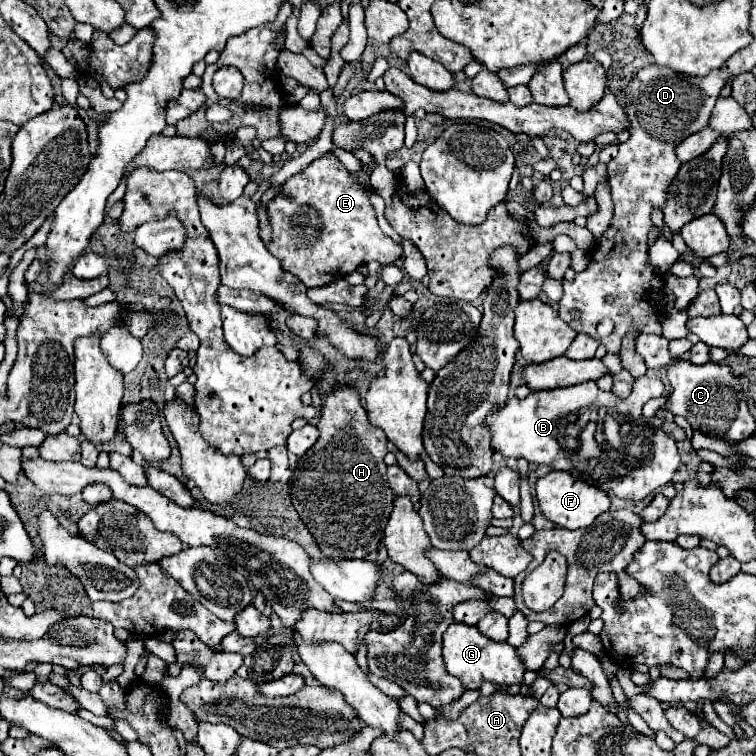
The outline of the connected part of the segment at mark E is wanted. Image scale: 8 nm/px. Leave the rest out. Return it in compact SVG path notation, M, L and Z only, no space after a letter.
M332 151L312 161L304 171L292 175L284 183L280 195L268 205L268 221L272 225L272 243L268 245L268 251L274 253L282 267L292 271L292 275L296 275L306 287L322 287L330 281L344 279L368 261L390 265L402 257L402 245L384 235L376 221L376 213L370 203L370 191L352 179L350 171Z

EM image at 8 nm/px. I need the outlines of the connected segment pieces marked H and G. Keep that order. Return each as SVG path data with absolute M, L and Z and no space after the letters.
M312 347L296 349L300 353L298 361L302 363L302 371L316 381L322 397L322 409L318 421L320 437L316 445L298 459L298 469L294 469L290 479L290 497L304 525L310 527L314 539L322 539L322 545L320 541L316 543L322 547L320 551L324 557L362 559L378 549L380 531L384 531L388 515L392 513L394 493L386 483L384 463L388 439L384 431L370 423L358 389L340 385L334 377L336 369L322 353Z
M452 623L444 633L444 649L442 649L446 671L460 677L466 689L478 689L482 681L494 681L500 685L522 683L524 677L524 663L516 651L506 641L492 641L478 631L474 625Z

